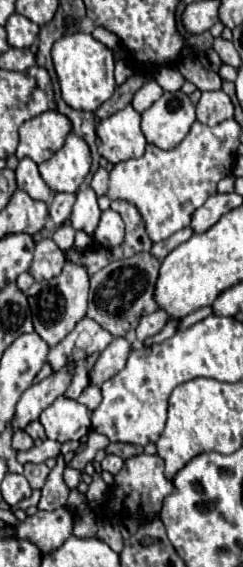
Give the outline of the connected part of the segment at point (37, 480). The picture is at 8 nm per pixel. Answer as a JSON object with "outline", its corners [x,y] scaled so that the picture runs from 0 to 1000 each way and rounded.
{"outline":[[[99,818],[99,840],[123,850],[132,861],[173,861],[198,840],[198,822],[189,818]]]}

